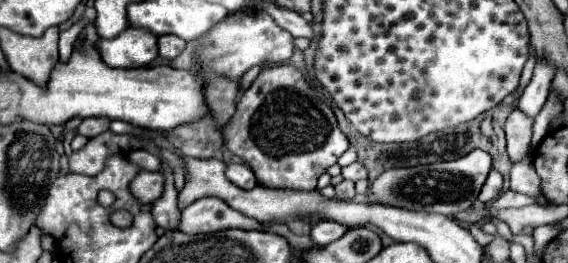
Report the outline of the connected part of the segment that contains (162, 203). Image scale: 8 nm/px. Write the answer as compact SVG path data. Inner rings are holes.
M167 173L165 177L164 196L158 198L154 204L152 204L152 214L154 214L154 220L160 228L164 230L178 230L178 224L180 224L180 208L178 208L178 192L174 190L174 179L172 174Z

